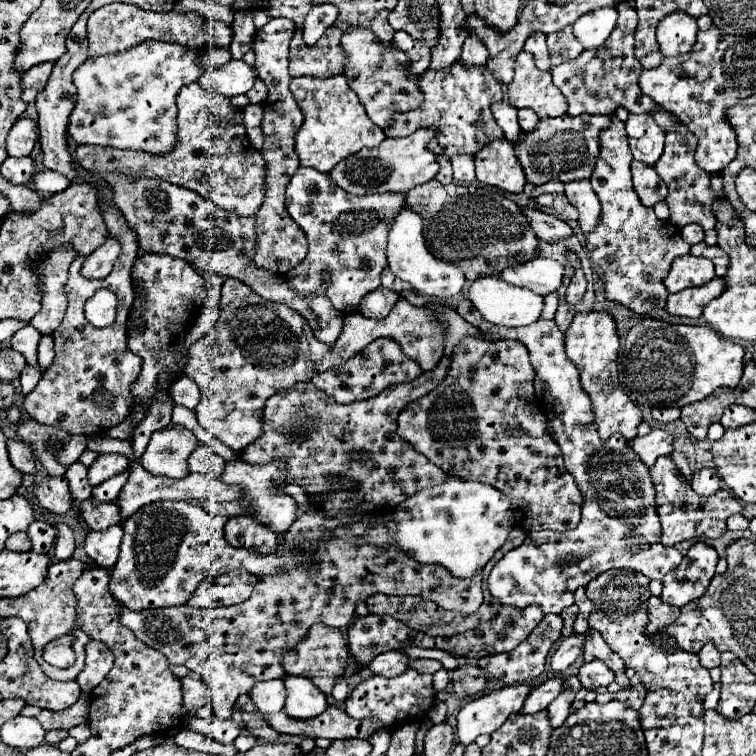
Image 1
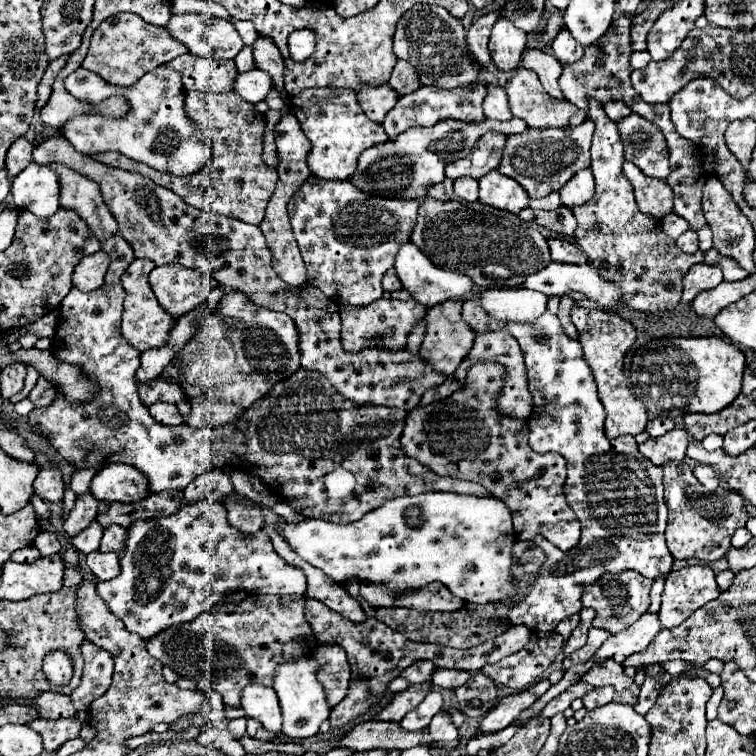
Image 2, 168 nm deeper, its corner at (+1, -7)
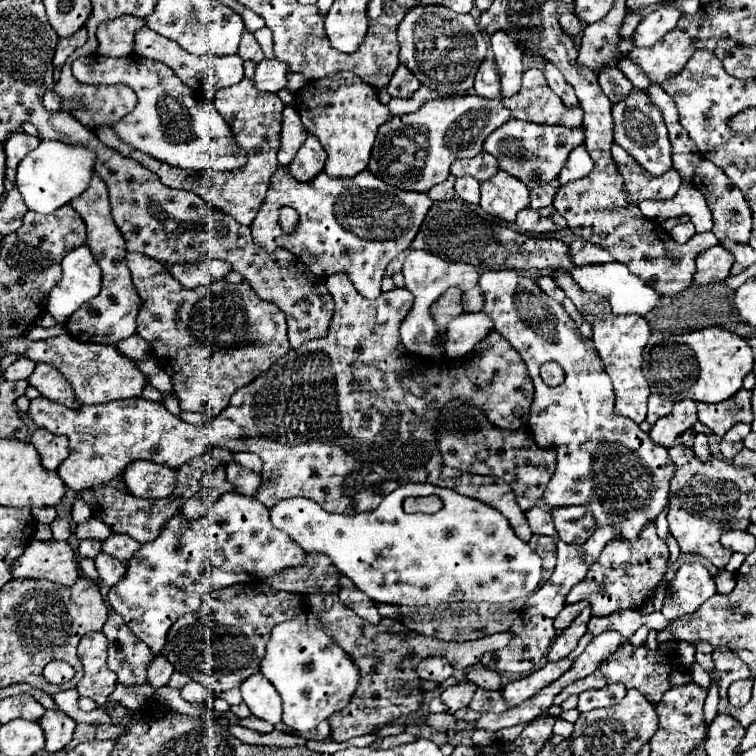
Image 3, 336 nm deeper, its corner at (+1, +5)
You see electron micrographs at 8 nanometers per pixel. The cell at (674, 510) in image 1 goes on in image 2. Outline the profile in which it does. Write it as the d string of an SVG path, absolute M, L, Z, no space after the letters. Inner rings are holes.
M664 466L664 496L668 506L668 528L666 540L672 556L676 560L698 558L702 562L720 560L730 548L730 538L738 528L744 528L748 522L746 500L724 486L708 492L702 484L692 476L690 466Z

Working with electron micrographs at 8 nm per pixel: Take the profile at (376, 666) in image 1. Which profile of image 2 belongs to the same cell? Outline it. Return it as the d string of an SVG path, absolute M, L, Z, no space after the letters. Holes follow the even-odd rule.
M414 662L412 666L408 666L402 672L402 678L406 678L412 684L424 684L424 682L432 682L432 674L436 672L436 666L432 662Z

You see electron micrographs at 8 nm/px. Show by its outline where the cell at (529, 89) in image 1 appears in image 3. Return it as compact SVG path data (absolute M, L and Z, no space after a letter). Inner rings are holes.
M530 68L522 76L522 88L510 96L502 98L502 104L512 110L512 118L536 122L536 124L564 124L564 126L580 126L582 124L582 108L576 104L574 108L566 108L562 100L548 88L544 72L538 68Z

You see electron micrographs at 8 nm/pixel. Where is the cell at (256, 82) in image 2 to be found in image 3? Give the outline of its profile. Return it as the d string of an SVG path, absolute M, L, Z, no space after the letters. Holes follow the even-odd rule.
M264 58L262 62L256 64L254 86L262 92L278 92L286 86L286 76L288 76L286 64L278 62L278 60Z

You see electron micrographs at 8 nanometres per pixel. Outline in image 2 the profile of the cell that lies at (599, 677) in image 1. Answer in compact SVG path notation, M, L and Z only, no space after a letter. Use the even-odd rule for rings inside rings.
M596 688L592 692L588 692L582 702L584 702L584 708L590 712L594 708L600 708L604 704L610 704L612 702L612 696L614 696L614 688Z

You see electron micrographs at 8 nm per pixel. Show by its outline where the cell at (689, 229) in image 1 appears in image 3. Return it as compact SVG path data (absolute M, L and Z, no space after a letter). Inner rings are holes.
M692 222L678 224L678 226L674 226L674 228L670 230L670 236L672 236L678 244L684 244L684 242L690 240L694 234L696 234L696 230L694 230L694 224L692 224Z

